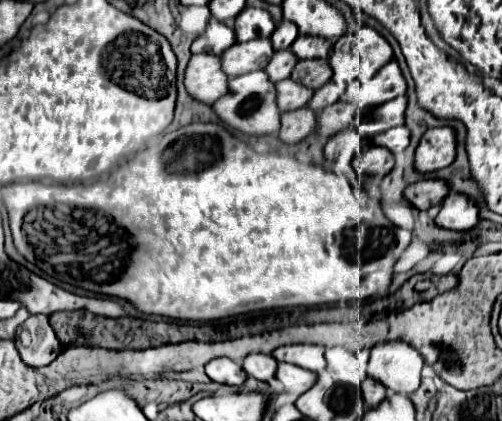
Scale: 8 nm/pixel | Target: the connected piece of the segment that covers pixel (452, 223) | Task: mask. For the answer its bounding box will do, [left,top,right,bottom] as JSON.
[435,192,477,232]

